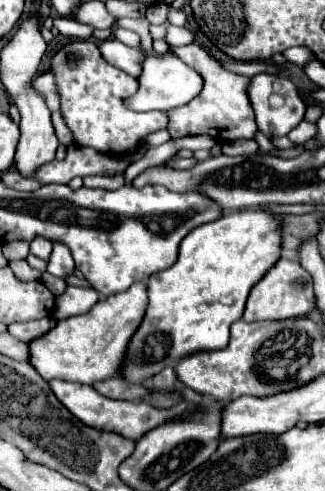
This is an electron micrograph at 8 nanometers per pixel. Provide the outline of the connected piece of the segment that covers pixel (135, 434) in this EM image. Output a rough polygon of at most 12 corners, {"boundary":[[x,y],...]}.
{"boundary":[[49,382],[59,402],[83,424],[139,440],[177,408],[111,400],[95,388]]}

